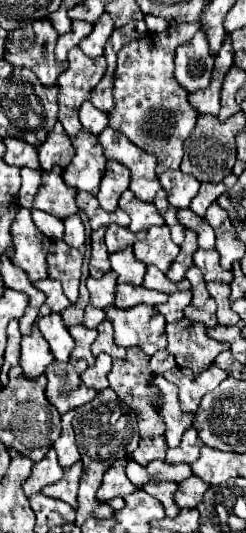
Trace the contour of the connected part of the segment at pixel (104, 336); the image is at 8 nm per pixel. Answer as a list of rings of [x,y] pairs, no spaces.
[[[104,320],[104,322],[98,326],[98,338],[96,338],[94,344],[92,344],[92,354],[98,356],[100,352],[110,354],[114,360],[122,360],[122,356],[126,356],[126,348],[118,346],[118,344],[114,342],[114,330],[112,330],[110,320]]]

